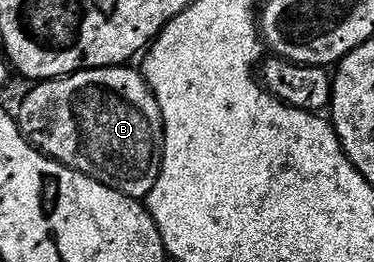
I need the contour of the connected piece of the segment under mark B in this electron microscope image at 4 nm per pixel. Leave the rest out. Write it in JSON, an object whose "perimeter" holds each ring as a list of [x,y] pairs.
{"perimeter":[[[123,65],[120,67],[87,67],[81,71],[75,71],[72,75],[63,75],[61,79],[52,79],[49,81],[38,81],[33,84],[34,87],[22,99],[22,104],[16,110],[18,127],[22,130],[22,135],[30,142],[35,149],[43,151],[57,163],[63,163],[65,167],[71,167],[74,171],[84,173],[128,197],[142,201],[149,195],[154,179],[150,178],[155,174],[156,168],[160,162],[160,128],[162,125],[162,114],[158,108],[156,97],[151,93],[149,85],[141,72],[133,66]]]}

